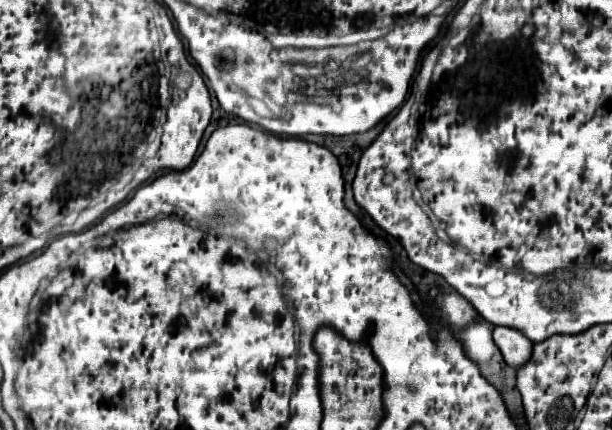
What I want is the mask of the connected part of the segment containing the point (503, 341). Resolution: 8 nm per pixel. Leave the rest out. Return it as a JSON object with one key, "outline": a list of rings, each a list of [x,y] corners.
{"outline":[[[502,325],[494,327],[494,341],[504,355],[504,361],[512,367],[524,365],[532,353],[532,341],[528,341],[528,337],[524,337],[524,333],[516,329],[508,329]]]}

